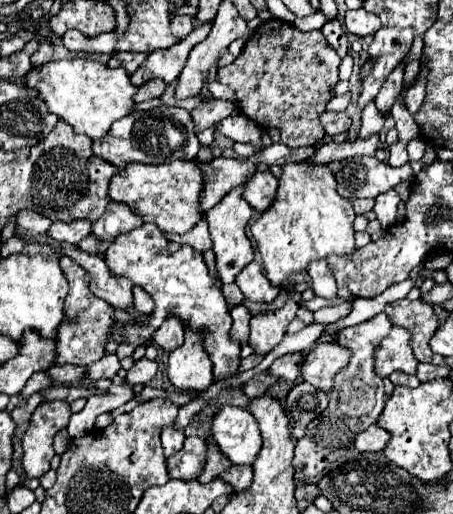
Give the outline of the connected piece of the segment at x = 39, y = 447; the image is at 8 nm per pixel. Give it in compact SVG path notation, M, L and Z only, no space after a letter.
M65 400L41 402L23 434L21 466L29 478L41 478L55 456L53 436L69 424L69 404Z

